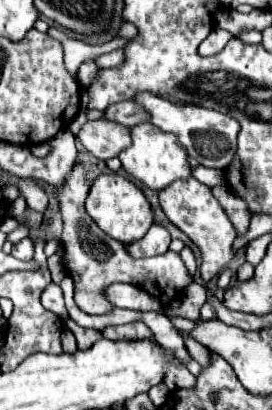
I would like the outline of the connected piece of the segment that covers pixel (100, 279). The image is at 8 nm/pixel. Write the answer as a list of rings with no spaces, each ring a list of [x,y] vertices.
[[[74,165],[70,177],[66,179],[64,187],[58,191],[60,195],[60,211],[64,217],[64,233],[62,233],[62,261],[66,273],[74,281],[74,301],[76,305],[88,313],[88,315],[104,315],[114,311],[114,305],[106,299],[104,291],[112,283],[130,283],[148,295],[156,297],[160,303],[168,305],[172,299],[176,299],[190,283],[192,275],[188,273],[186,265],[182,263],[178,253],[164,253],[160,257],[150,259],[132,259],[128,257],[128,249],[124,243],[112,239],[106,235],[86,213],[84,201],[88,195],[88,181],[84,177],[84,169],[80,165]]]

